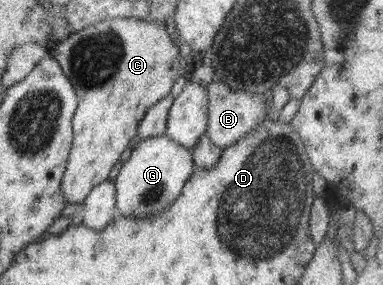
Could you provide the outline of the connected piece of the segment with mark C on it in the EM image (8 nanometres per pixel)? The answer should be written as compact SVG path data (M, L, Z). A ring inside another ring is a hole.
M111 18L106 22L98 22L61 40L52 51L51 55L58 61L78 94L78 110L72 119L72 147L61 180L61 191L67 204L80 206L94 186L108 179L114 164L120 160L120 155L130 144L130 140L137 135L139 122L144 118L145 112L162 100L162 97L168 96L174 82L184 74L183 56L166 32L166 27L160 26L158 22L146 21Z

